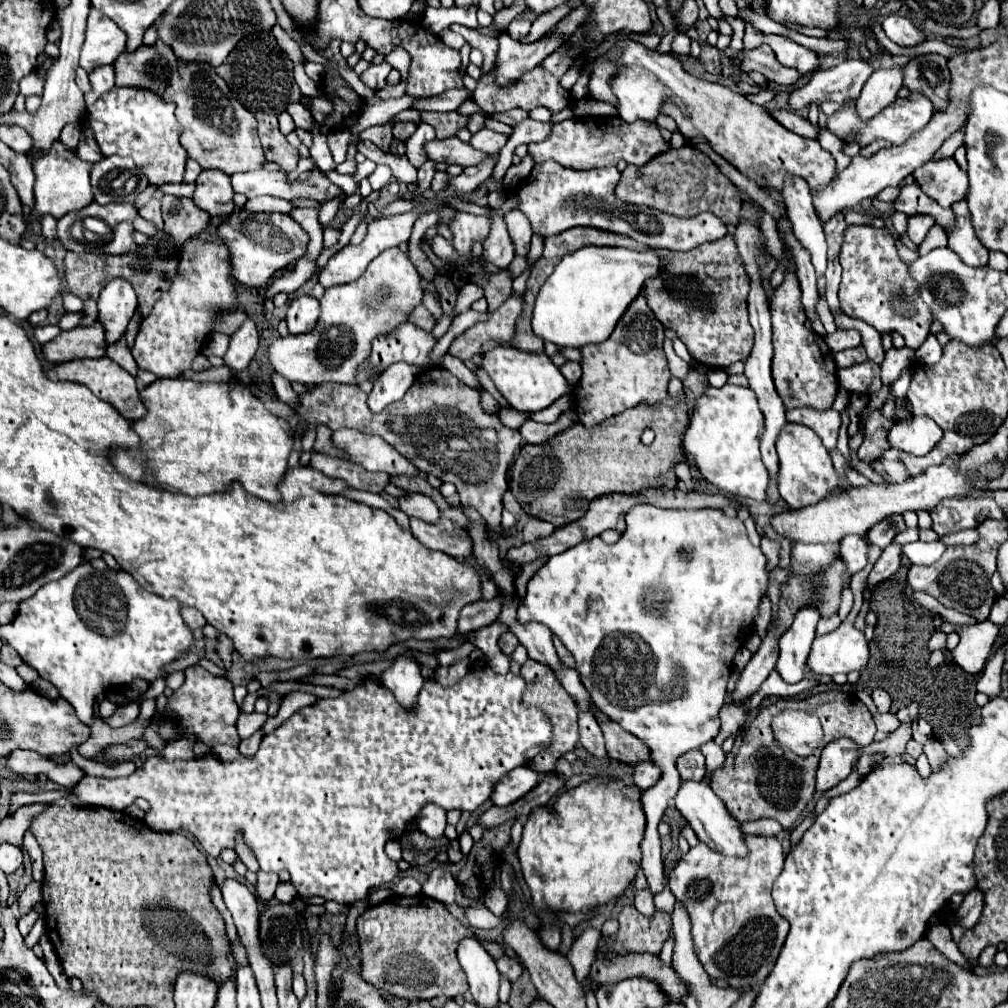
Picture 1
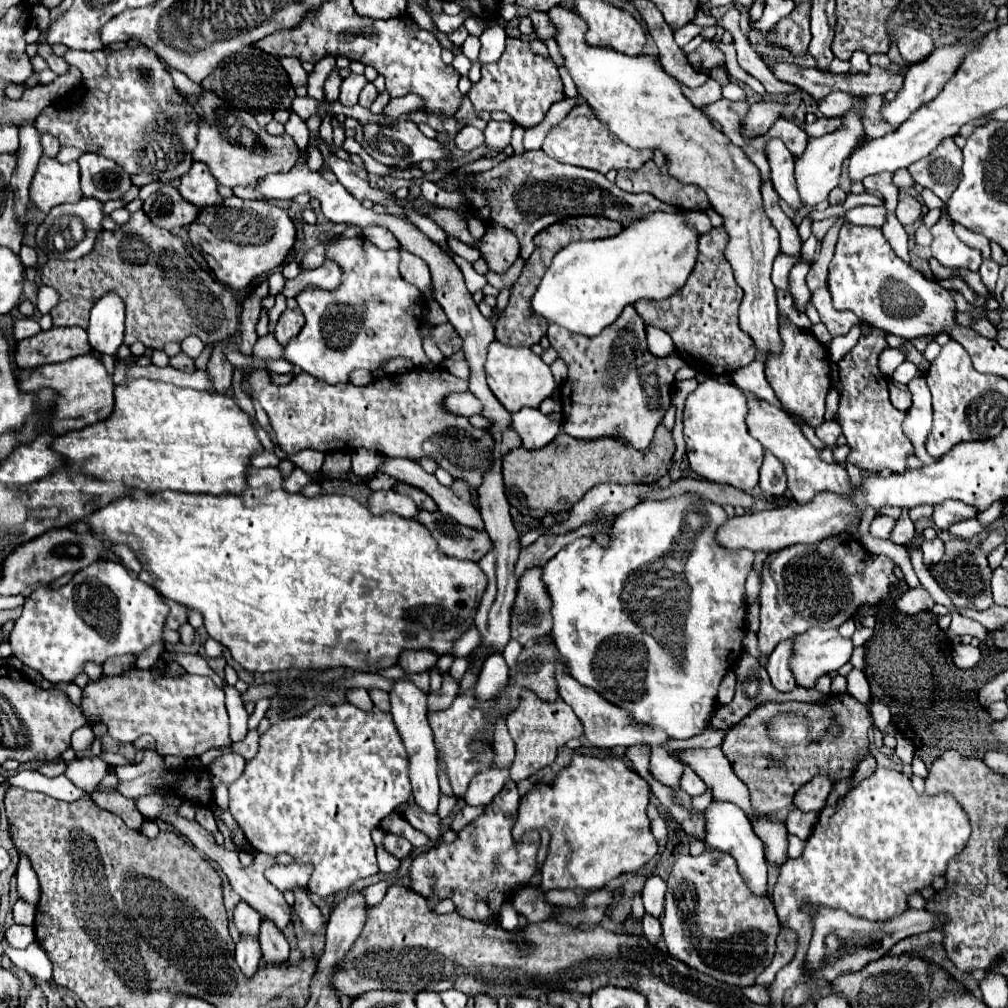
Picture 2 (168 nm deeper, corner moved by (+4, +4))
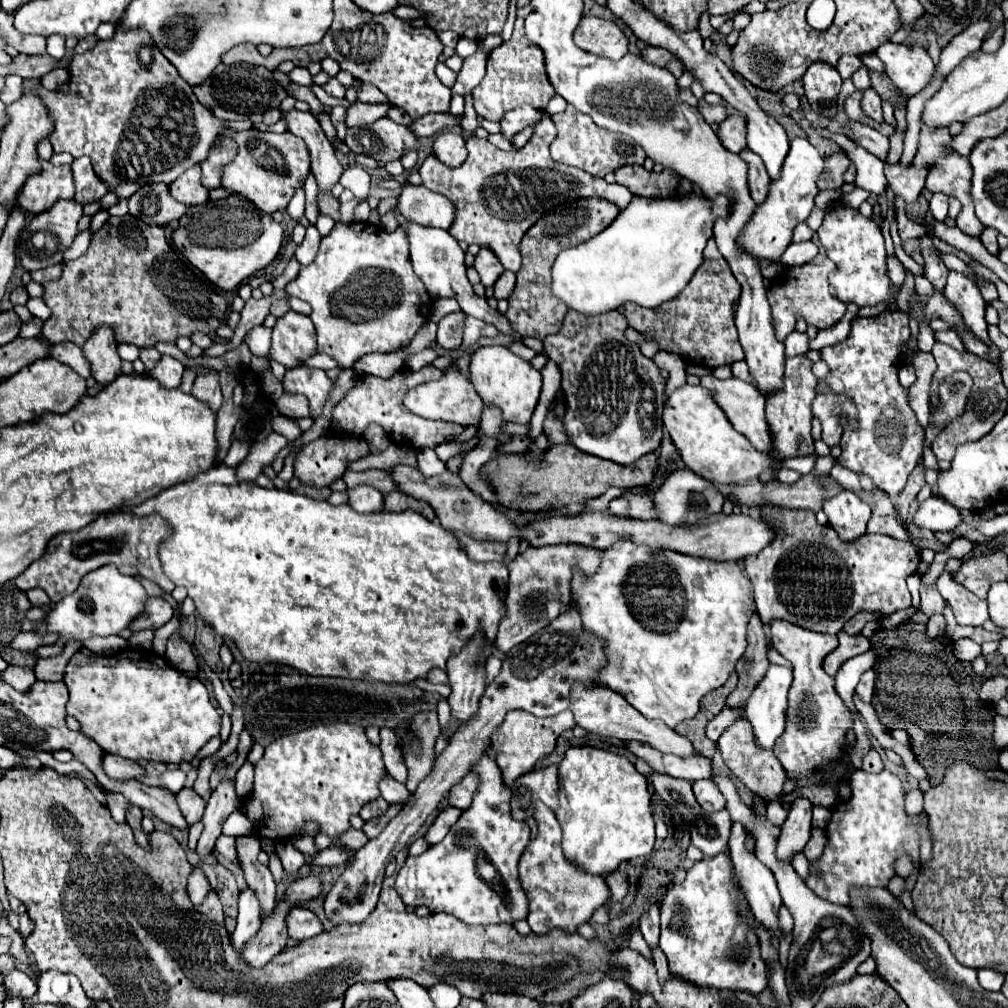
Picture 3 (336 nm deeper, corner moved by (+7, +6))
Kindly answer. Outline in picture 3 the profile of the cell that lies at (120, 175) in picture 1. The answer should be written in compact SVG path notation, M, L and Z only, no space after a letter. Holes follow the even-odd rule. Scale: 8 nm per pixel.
M80 157L74 159L72 167L72 177L76 183L76 195L74 201L78 201L80 205L98 201L102 195L108 193L108 187L96 177L92 165L90 165L90 157Z

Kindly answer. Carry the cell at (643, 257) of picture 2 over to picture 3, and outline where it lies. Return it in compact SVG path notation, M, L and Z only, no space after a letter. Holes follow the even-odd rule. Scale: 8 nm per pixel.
M696 193L680 199L642 199L634 195L634 201L630 201L630 205L620 211L608 229L576 247L564 249L556 257L552 267L552 291L568 305L568 309L584 315L614 311L628 301L640 307L658 307L664 301L674 299L688 285L704 259L702 251L712 237L714 221L726 219L730 215L730 205L732 201L728 197L708 199Z

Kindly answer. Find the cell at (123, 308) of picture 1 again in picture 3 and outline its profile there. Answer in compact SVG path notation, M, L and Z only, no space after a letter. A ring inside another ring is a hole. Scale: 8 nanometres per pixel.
M108 327L96 329L96 333L82 345L84 357L90 361L90 373L98 385L108 385L120 373L120 357L116 353L114 333Z

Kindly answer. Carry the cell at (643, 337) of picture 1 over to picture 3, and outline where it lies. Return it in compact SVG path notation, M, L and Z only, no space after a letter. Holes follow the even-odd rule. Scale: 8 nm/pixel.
M568 311L566 319L564 319L564 325L560 329L560 333L556 335L548 335L544 339L544 353L558 363L560 371L562 371L562 389L566 391L566 431L570 433L572 437L572 445L578 447L580 451L588 453L588 455L594 455L594 457L602 457L602 459L608 459L608 461L614 461L618 465L632 465L636 459L640 459L642 455L648 455L648 453L654 453L660 443L662 443L662 409L664 409L664 385L666 385L666 379L662 377L662 371L656 367L656 363L648 357L644 357L640 353L640 349L630 343L626 337L624 337L624 331L626 331L628 323L626 319L622 317L620 311L610 311L610 313L600 313L598 317L582 317L582 313L574 313L574 311Z

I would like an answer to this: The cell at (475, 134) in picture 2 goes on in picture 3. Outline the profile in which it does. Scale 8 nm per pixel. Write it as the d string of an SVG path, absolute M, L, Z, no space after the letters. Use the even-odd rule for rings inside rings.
M442 131L432 145L432 153L438 155L440 161L444 161L446 167L458 167L466 161L468 151L466 151L466 141L460 133L450 133Z

